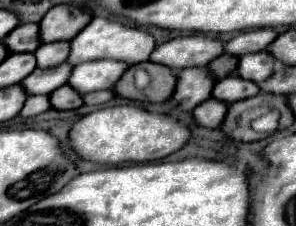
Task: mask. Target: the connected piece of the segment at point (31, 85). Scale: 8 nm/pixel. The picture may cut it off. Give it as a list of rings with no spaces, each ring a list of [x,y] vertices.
[[[68,61],[56,65],[56,67],[48,67],[48,69],[36,69],[36,73],[30,73],[22,85],[28,91],[28,95],[36,95],[36,93],[52,93],[54,89],[58,89],[60,85],[66,85],[70,75],[72,75],[74,65],[70,65]]]

